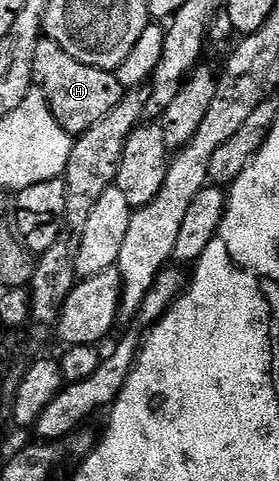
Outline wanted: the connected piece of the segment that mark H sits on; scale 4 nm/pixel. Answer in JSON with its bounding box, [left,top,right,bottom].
[32,37,126,137]

